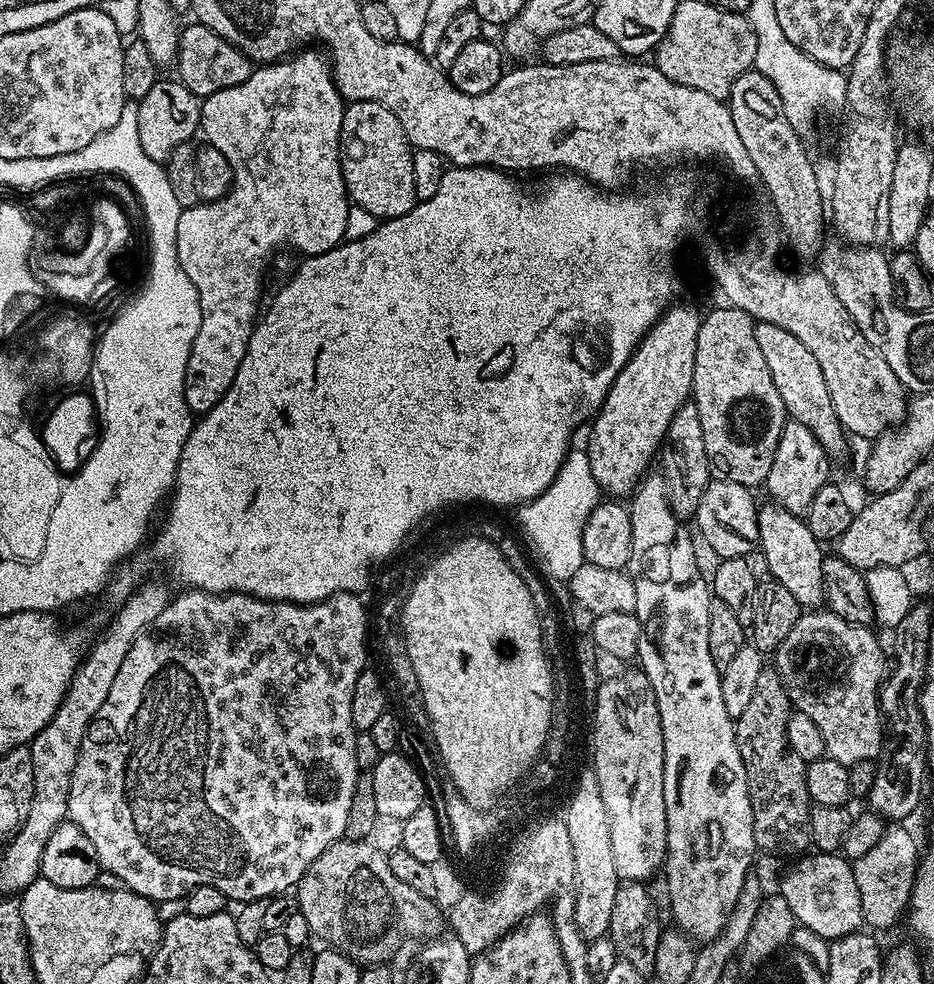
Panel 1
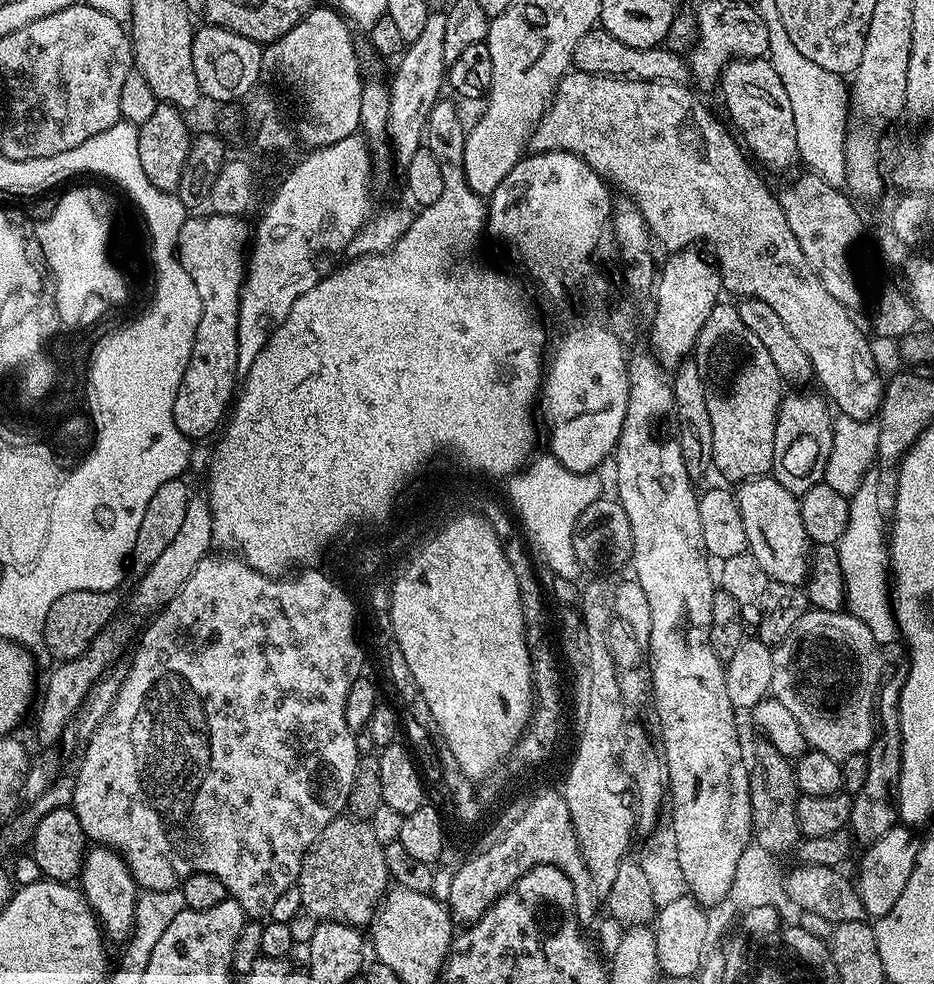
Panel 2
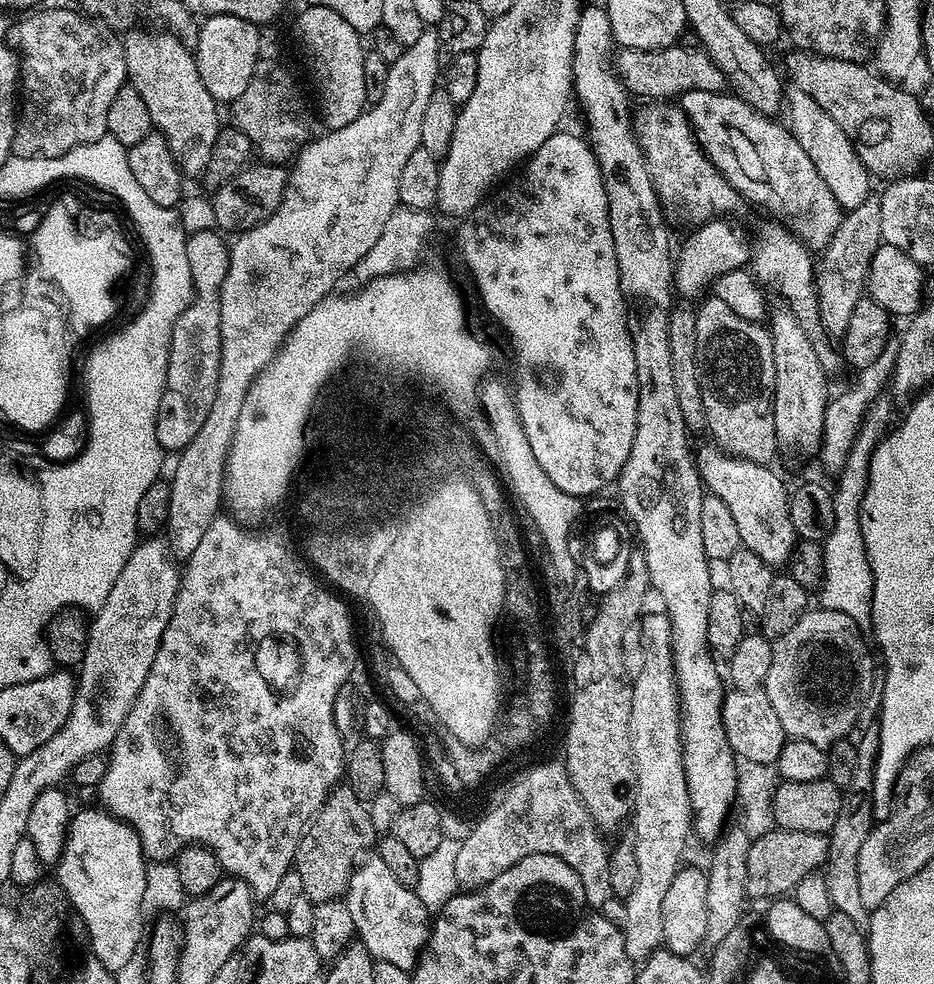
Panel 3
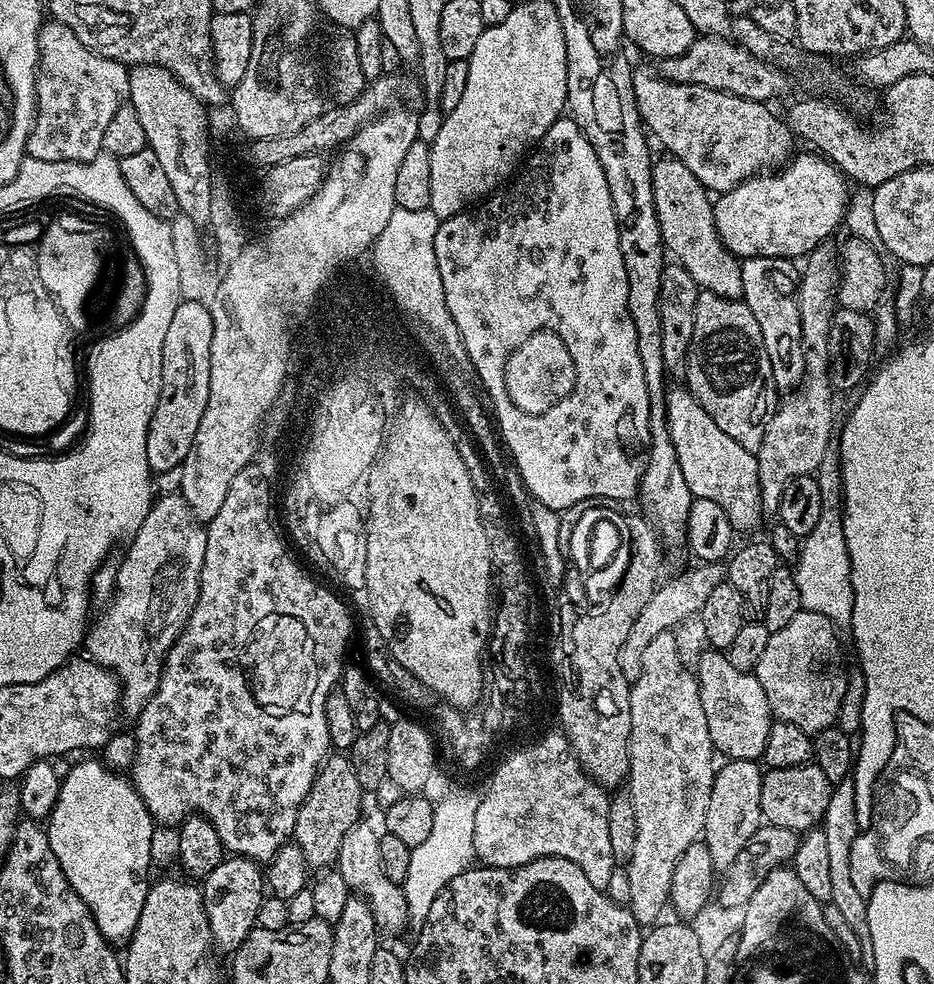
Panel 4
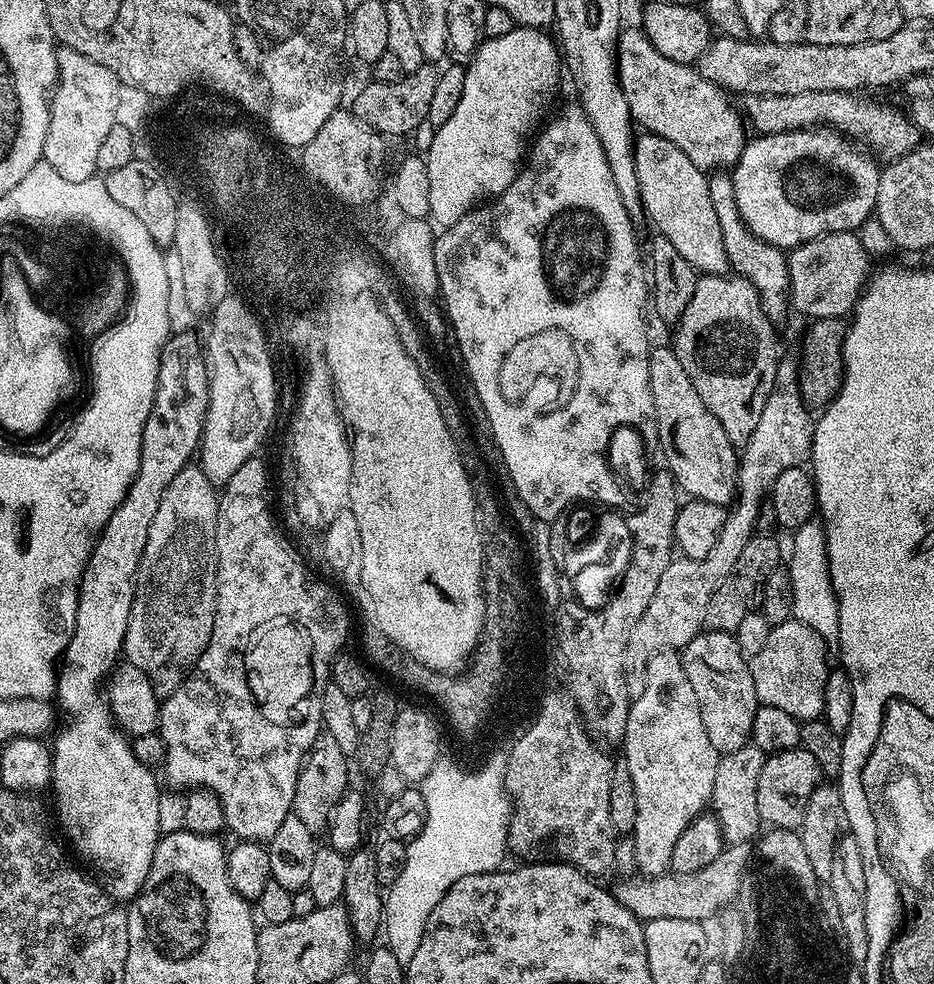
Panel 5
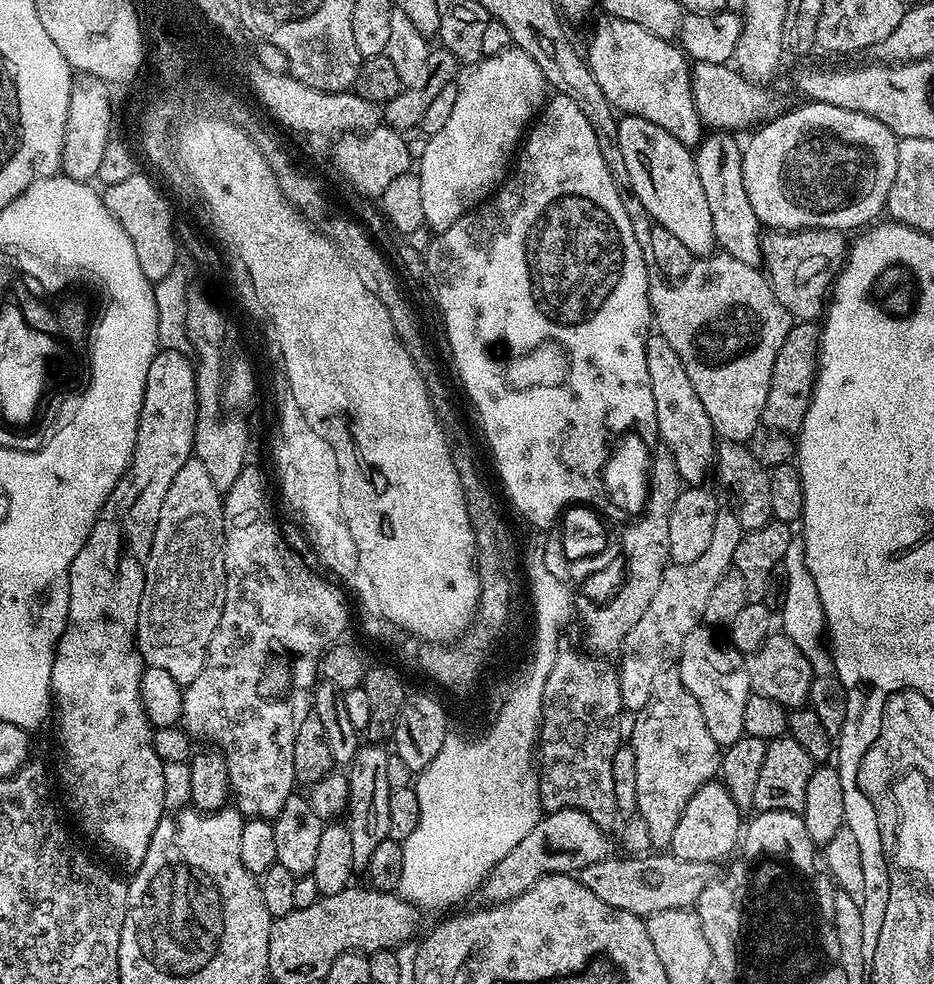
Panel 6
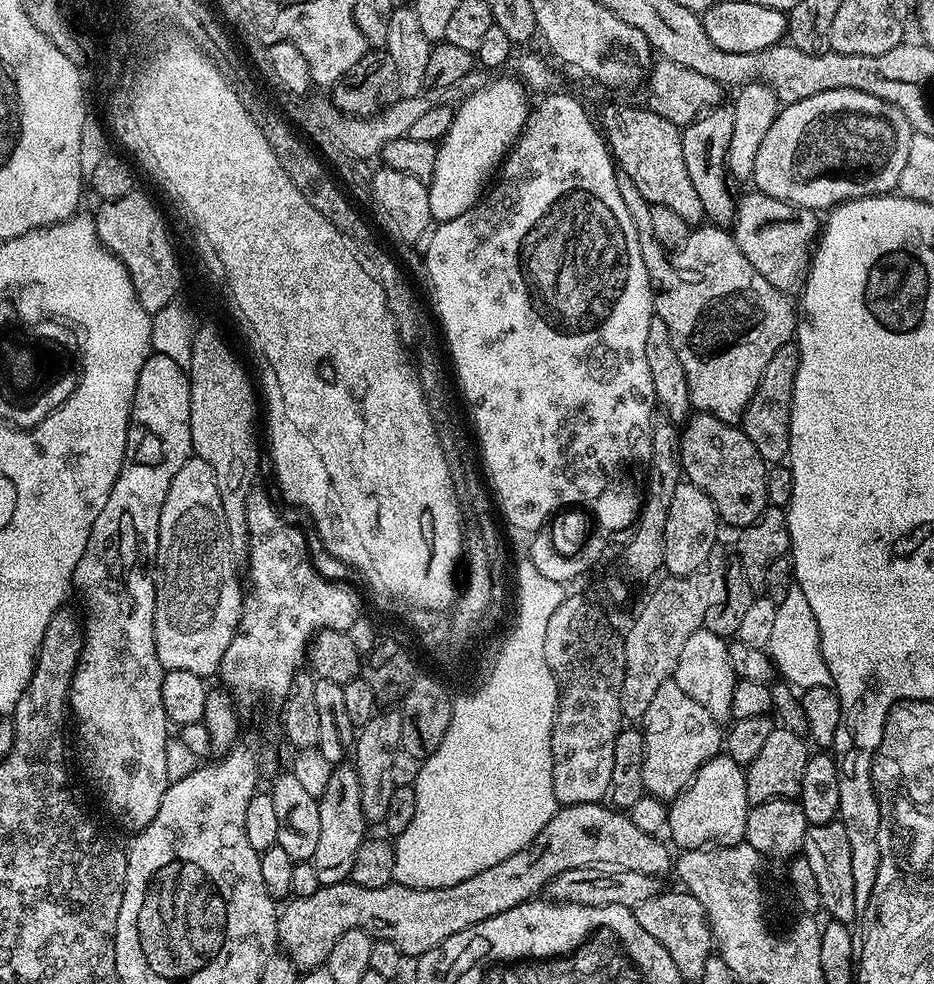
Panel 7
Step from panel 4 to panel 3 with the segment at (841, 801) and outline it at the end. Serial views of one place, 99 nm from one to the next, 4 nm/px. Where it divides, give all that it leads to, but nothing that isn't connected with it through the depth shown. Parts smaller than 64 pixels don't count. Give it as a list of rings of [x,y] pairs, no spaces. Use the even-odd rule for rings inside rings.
[[[872,726],[864,732],[864,737],[858,740],[857,766],[854,767],[852,786],[850,791],[843,797],[838,814],[838,822],[834,822],[828,838],[828,860],[824,863],[822,875],[826,882],[826,890],[830,894],[830,902],[833,909],[854,922],[854,926],[862,929],[868,927],[870,909],[862,902],[860,887],[858,886],[858,853],[862,850],[862,842],[872,832],[874,827],[874,809],[869,799],[872,791],[872,771],[876,765],[876,755],[880,749],[880,729]]]

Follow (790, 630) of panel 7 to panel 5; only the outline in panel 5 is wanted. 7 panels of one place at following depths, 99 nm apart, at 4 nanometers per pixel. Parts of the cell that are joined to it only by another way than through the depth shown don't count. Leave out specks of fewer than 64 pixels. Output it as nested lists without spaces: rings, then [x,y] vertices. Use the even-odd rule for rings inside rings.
[[[811,518],[800,528],[791,533],[792,561],[786,564],[790,574],[790,586],[794,590],[792,616],[810,630],[814,630],[824,640],[829,649],[836,650],[840,646],[838,630],[838,602],[834,594],[834,586],[828,569],[828,551],[826,550],[826,534],[824,525],[819,519]]]

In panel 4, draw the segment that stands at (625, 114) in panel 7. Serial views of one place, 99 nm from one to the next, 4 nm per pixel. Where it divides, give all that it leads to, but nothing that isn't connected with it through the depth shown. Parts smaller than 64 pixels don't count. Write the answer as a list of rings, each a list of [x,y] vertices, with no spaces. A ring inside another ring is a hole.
[[[665,155],[664,160],[657,159],[652,165],[652,185],[654,186],[654,210],[658,214],[658,226],[664,239],[665,249],[674,255],[675,263],[690,270],[690,278],[694,278],[696,285],[703,291],[718,294],[718,298],[738,300],[742,297],[742,260],[728,249],[721,241],[718,230],[714,226],[712,213],[713,201],[708,189],[682,166],[682,162],[675,156]]]

